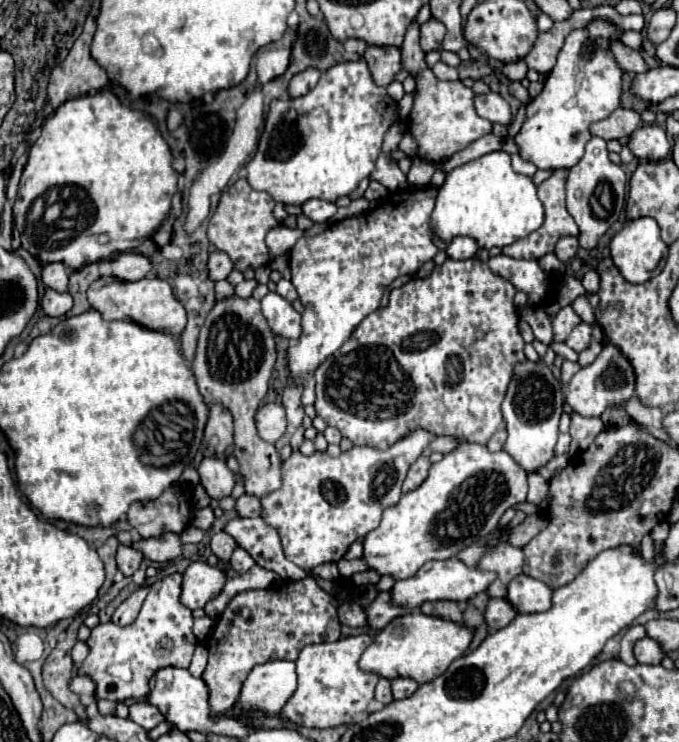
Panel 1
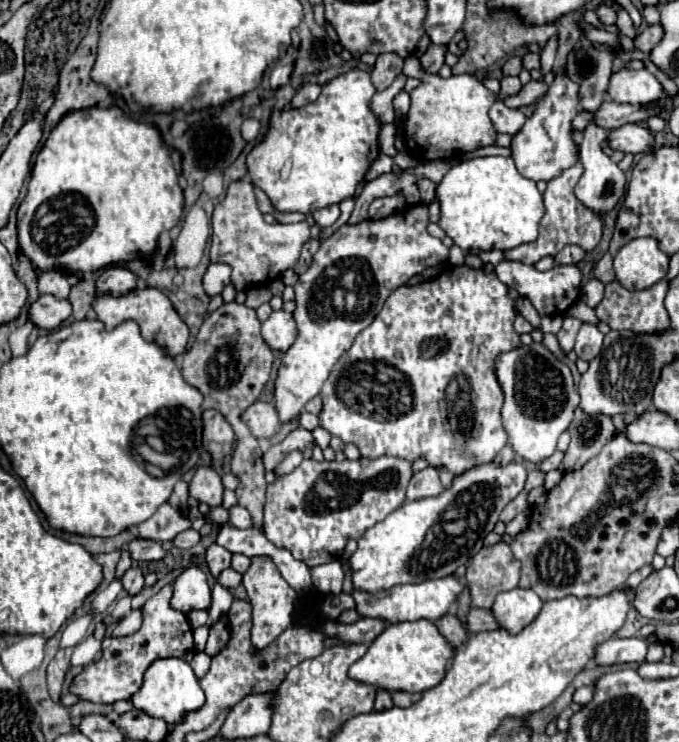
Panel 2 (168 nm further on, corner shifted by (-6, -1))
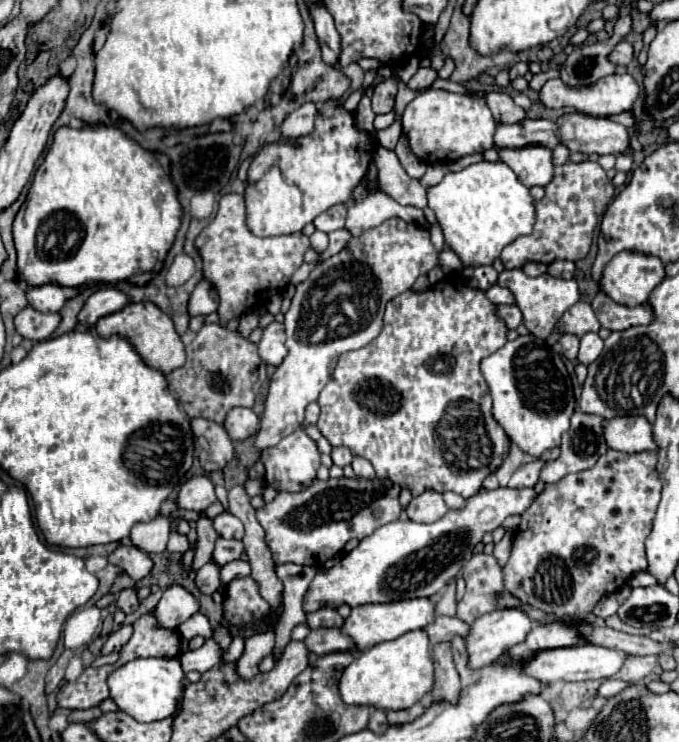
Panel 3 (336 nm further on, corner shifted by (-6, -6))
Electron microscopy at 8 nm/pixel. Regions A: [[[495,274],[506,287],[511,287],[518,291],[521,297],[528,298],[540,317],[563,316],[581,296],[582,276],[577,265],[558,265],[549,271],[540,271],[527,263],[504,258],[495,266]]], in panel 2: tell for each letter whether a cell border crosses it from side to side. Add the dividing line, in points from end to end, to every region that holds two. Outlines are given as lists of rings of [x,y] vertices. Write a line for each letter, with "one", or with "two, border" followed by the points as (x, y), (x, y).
A: one

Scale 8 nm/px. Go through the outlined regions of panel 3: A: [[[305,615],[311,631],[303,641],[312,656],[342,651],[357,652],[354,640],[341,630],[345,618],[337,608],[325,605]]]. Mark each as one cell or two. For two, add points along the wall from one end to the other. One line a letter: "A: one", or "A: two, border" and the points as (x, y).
A: two, border (340, 628), (320, 626), (311, 629)

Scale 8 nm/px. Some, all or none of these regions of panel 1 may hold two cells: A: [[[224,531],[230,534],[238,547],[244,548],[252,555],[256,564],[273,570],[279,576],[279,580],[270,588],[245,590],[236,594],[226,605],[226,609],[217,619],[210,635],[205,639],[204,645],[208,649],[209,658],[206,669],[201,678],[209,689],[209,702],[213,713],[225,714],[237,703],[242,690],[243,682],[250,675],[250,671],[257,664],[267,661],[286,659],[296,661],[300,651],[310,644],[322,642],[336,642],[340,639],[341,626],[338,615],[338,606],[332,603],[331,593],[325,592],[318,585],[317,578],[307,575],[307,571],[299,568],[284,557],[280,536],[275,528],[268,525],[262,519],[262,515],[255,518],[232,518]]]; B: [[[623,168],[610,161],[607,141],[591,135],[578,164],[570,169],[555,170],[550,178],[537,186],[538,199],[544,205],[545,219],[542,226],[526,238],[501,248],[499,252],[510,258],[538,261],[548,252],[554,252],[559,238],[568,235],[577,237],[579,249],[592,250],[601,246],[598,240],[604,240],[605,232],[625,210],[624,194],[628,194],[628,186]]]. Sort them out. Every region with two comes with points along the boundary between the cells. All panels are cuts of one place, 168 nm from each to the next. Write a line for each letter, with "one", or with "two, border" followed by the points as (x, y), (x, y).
A: two, border (307, 575), (299, 579), (279, 580)
B: two, border (569, 169), (564, 182), (564, 201), (567, 212), (578, 228), (577, 236)

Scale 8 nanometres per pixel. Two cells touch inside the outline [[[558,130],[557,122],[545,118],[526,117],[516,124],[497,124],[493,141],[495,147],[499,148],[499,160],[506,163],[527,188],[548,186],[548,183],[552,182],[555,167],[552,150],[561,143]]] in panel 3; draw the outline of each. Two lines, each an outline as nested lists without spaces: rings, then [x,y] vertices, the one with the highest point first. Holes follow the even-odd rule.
[[[525,118],[516,124],[497,124],[493,141],[497,148],[522,148],[532,144],[543,144],[554,150],[561,142],[558,123],[545,118]]]
[[[532,144],[522,148],[499,148],[499,160],[513,170],[524,186],[545,187],[552,182],[554,162],[552,149],[543,144]]]

